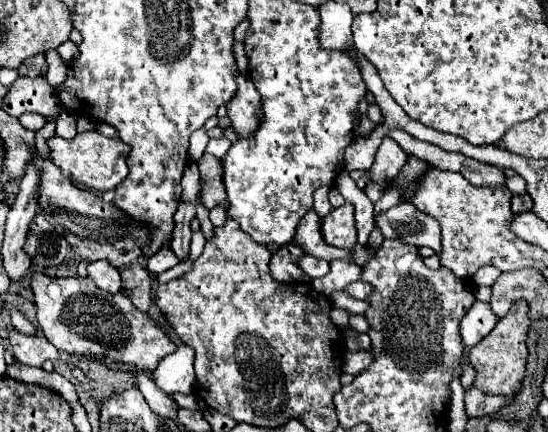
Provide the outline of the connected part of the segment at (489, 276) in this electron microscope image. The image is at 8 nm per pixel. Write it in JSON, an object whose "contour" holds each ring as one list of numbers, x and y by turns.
{"contour":[[481,267,473,277,471,277,471,281,475,283,475,285,493,285,493,281,497,279,501,275,501,271,497,271,495,267]]}

